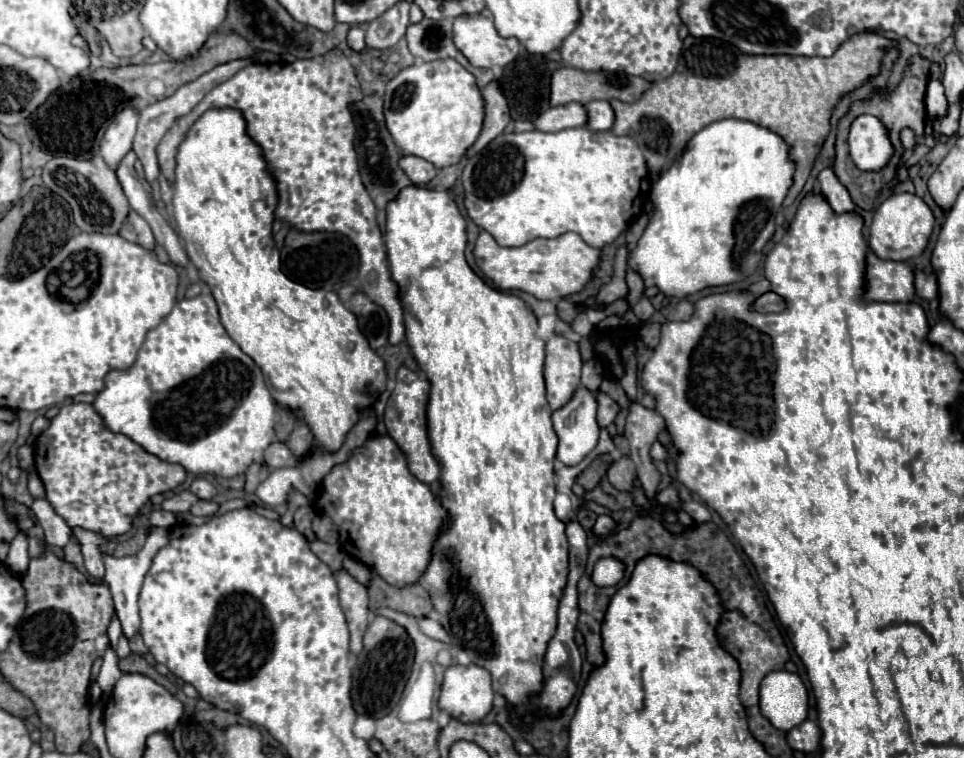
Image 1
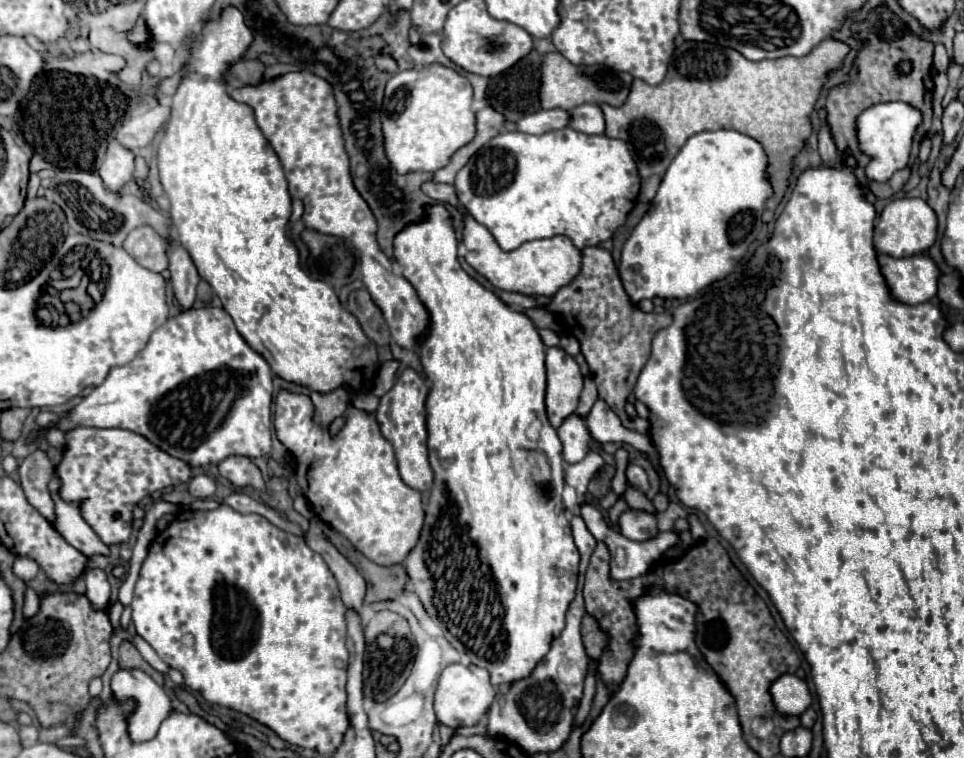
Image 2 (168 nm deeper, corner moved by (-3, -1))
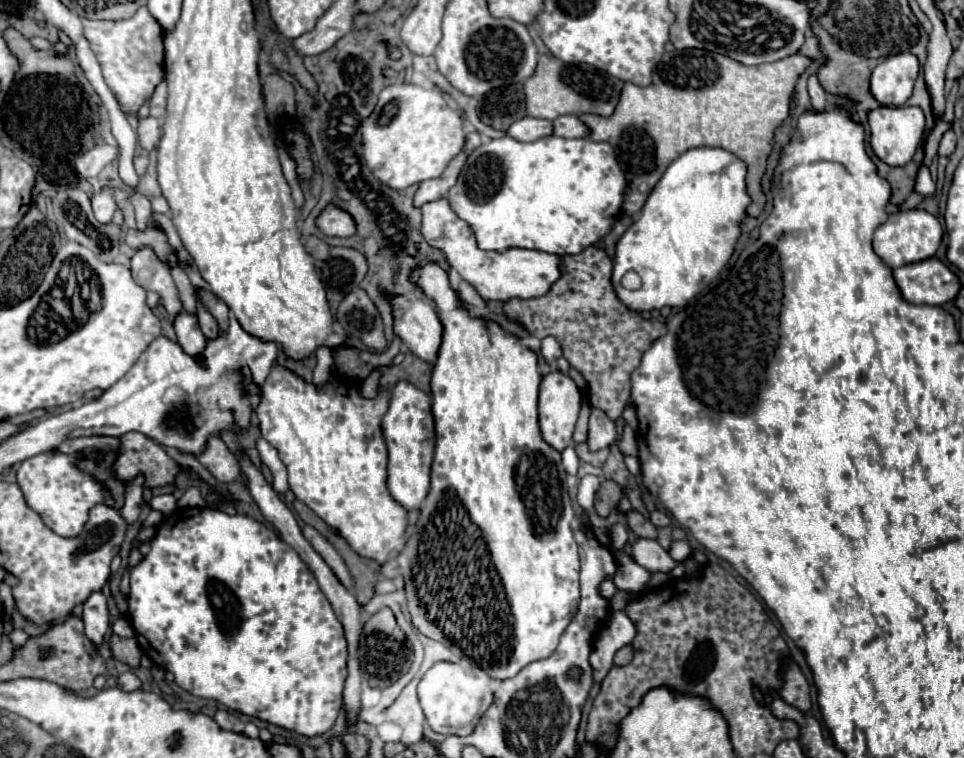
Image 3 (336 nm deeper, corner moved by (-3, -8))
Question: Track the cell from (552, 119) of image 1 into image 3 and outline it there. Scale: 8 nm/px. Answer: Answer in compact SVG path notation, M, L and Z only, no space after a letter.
M523 117L507 129L507 135L517 141L537 141L541 137L547 137L553 133L553 123L547 119L537 117Z

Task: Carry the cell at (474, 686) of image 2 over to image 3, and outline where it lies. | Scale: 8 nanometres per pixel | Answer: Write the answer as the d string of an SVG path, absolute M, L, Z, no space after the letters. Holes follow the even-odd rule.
M449 661L435 663L423 675L417 687L417 697L431 729L443 735L469 735L469 731L475 727L475 723L481 717L481 711L489 707L487 699L483 697L489 683L491 683L491 677L487 677L487 673L483 671L467 671L461 665L449 663ZM463 729L467 731L461 733Z

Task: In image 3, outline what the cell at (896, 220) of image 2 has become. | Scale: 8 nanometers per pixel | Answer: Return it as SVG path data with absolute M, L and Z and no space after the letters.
M911 209L911 211L889 215L889 219L873 235L873 249L891 269L897 269L901 265L909 265L933 257L941 245L941 239L943 239L943 229L937 217L923 209Z

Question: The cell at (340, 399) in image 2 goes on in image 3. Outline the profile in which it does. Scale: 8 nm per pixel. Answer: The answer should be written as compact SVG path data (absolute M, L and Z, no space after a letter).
M319 347L315 351L315 355L317 355L317 367L315 367L315 373L313 373L313 383L323 385L325 381L331 379L331 371L333 371L331 349L329 347Z

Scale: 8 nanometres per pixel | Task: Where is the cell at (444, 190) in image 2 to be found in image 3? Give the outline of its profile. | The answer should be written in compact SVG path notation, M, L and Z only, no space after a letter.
M447 199L423 205L421 213L423 213L423 223L421 223L423 239L431 247L445 253L449 267L453 267L461 275L461 279L473 285L475 291L485 301L507 301L513 297L519 297L519 299L541 297L551 287L551 281L559 279L557 255L533 251L533 249L521 249L521 247L511 247L511 249L505 249L503 253L481 251L475 245L475 235L471 233L471 227L463 219L455 217L455 213L451 213Z

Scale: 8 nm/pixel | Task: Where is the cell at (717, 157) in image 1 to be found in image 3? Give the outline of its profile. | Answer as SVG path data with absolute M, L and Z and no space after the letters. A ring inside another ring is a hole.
M711 147L689 149L667 167L667 171L647 197L641 215L621 235L615 247L611 281L623 305L627 305L633 311L651 311L661 309L665 305L685 307L721 273L721 269L733 255L735 243L741 235L741 221L747 215L745 209L751 203L751 197L747 197L745 191L745 175L747 167L743 165L743 161L739 161L733 153L727 153L725 149ZM627 271L635 271L641 277L641 289L631 291L621 285L621 277Z

